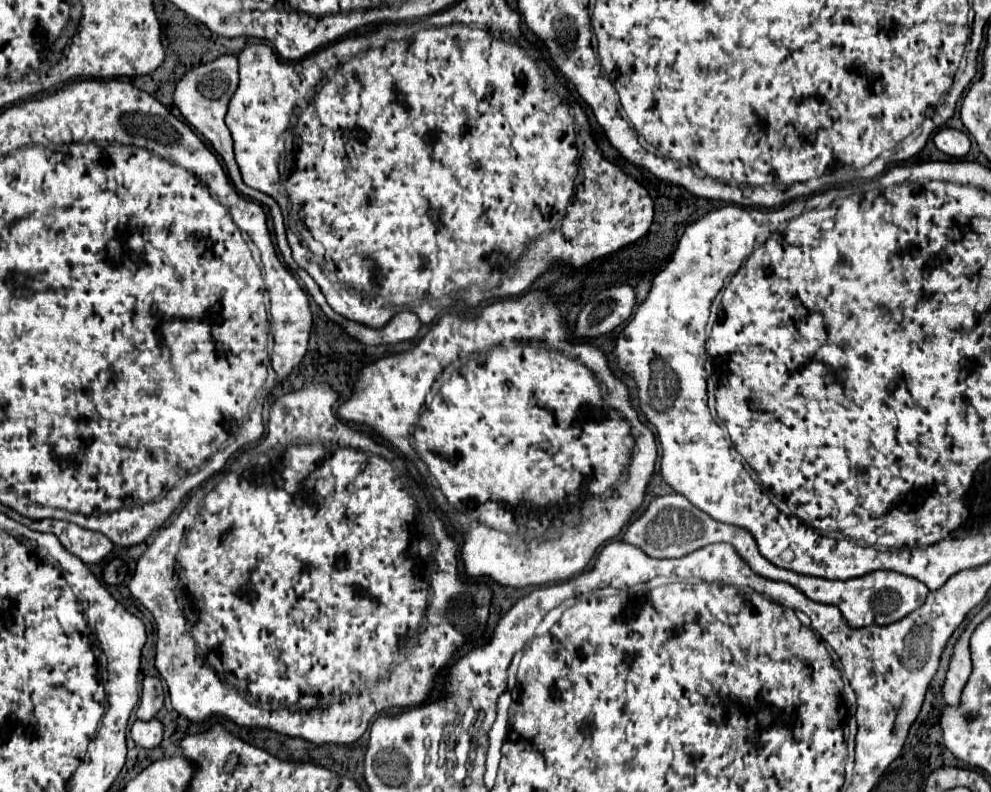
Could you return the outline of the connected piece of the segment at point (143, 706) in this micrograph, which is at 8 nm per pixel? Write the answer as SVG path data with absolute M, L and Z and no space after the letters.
M146 675L142 681L142 695L140 695L140 705L136 709L138 719L148 721L148 717L154 717L158 709L164 705L164 697L156 689L158 679L152 675Z

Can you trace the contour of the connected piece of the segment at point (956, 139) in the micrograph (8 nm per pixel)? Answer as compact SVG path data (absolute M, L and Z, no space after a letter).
M940 129L934 135L934 143L942 153L946 153L950 157L958 157L958 159L970 151L968 135L962 131L956 131L956 129Z

